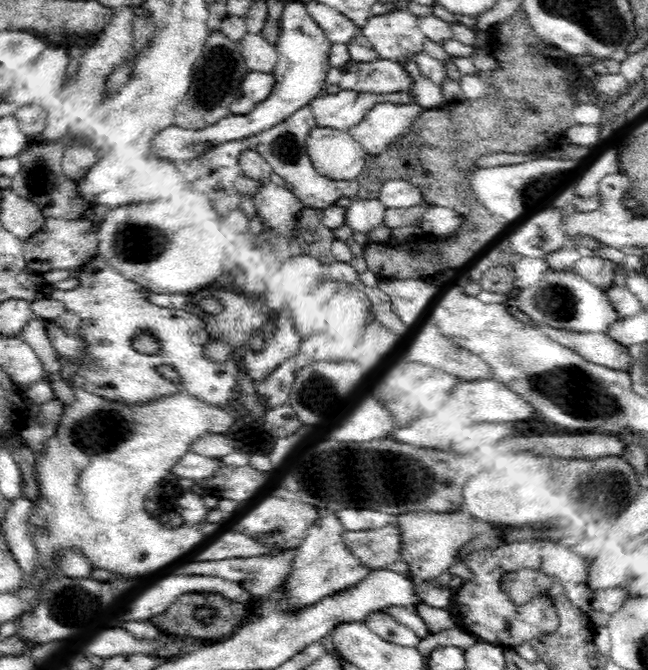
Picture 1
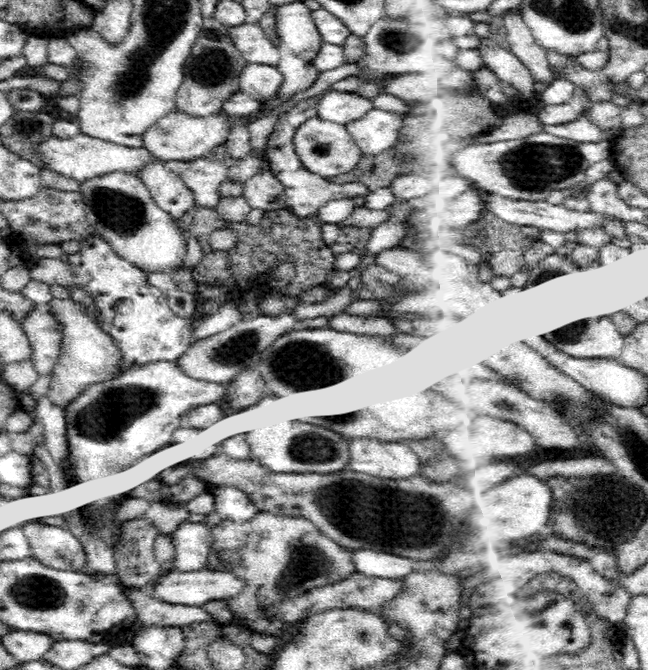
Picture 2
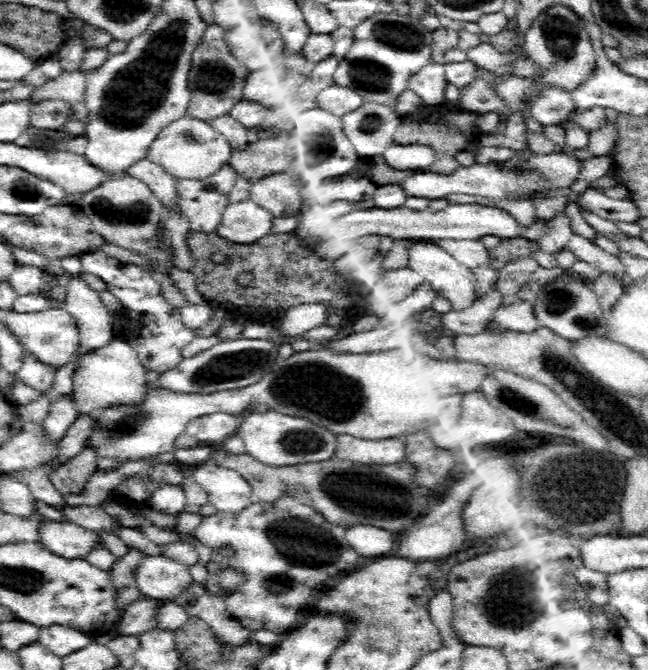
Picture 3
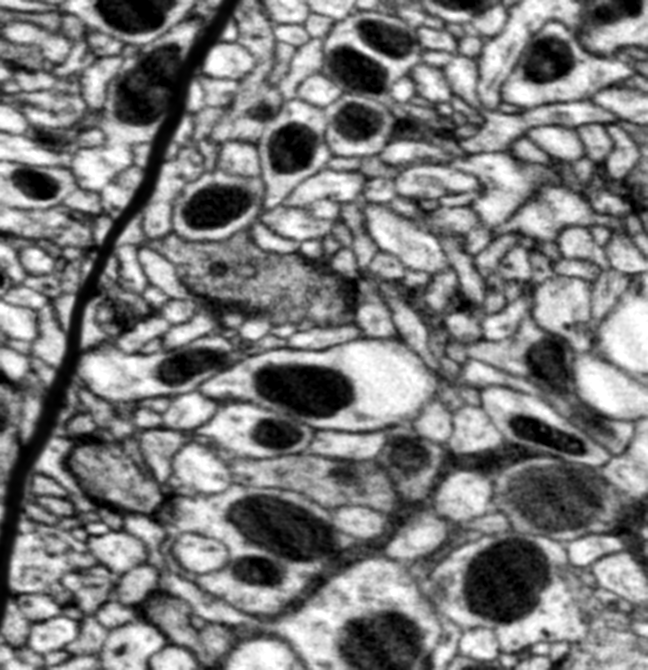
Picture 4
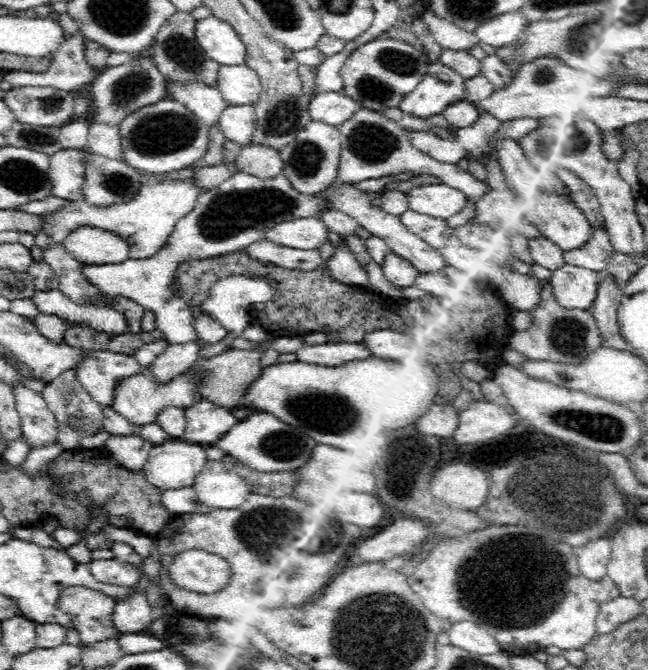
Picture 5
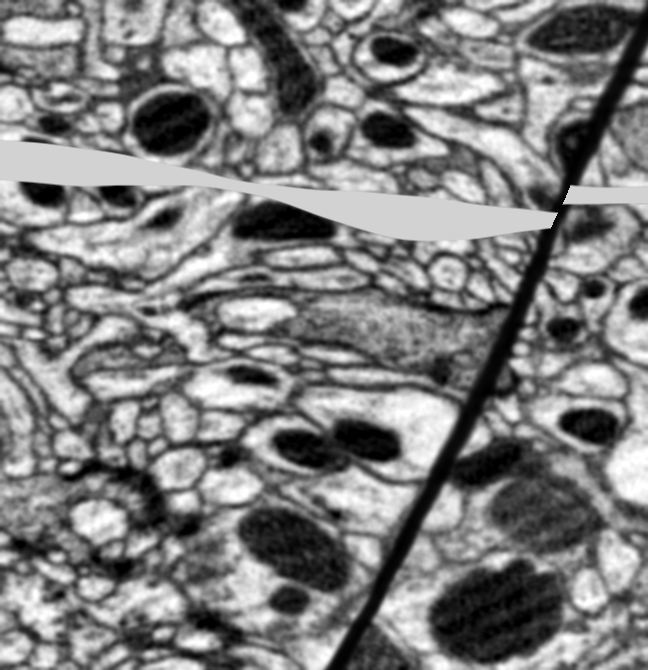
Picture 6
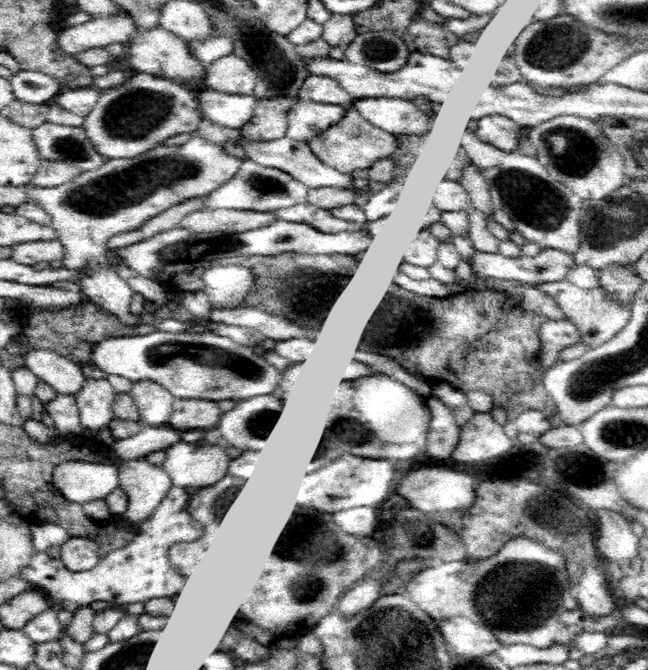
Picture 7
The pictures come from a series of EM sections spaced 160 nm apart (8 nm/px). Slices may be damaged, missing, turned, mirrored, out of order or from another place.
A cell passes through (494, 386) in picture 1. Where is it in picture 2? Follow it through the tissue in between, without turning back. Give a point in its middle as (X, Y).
(496, 439)

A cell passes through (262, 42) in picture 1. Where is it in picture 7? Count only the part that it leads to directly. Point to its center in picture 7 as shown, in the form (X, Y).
(190, 23)

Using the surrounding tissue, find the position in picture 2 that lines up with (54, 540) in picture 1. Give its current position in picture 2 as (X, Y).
(42, 537)

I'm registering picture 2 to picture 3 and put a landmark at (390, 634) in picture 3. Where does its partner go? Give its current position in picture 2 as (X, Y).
(397, 656)

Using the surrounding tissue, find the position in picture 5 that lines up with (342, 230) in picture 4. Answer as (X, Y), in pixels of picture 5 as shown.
(360, 246)

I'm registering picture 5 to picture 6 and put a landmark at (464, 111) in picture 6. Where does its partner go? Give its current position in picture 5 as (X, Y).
(446, 124)

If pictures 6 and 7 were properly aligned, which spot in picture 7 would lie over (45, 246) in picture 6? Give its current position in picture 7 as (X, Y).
(12, 205)

